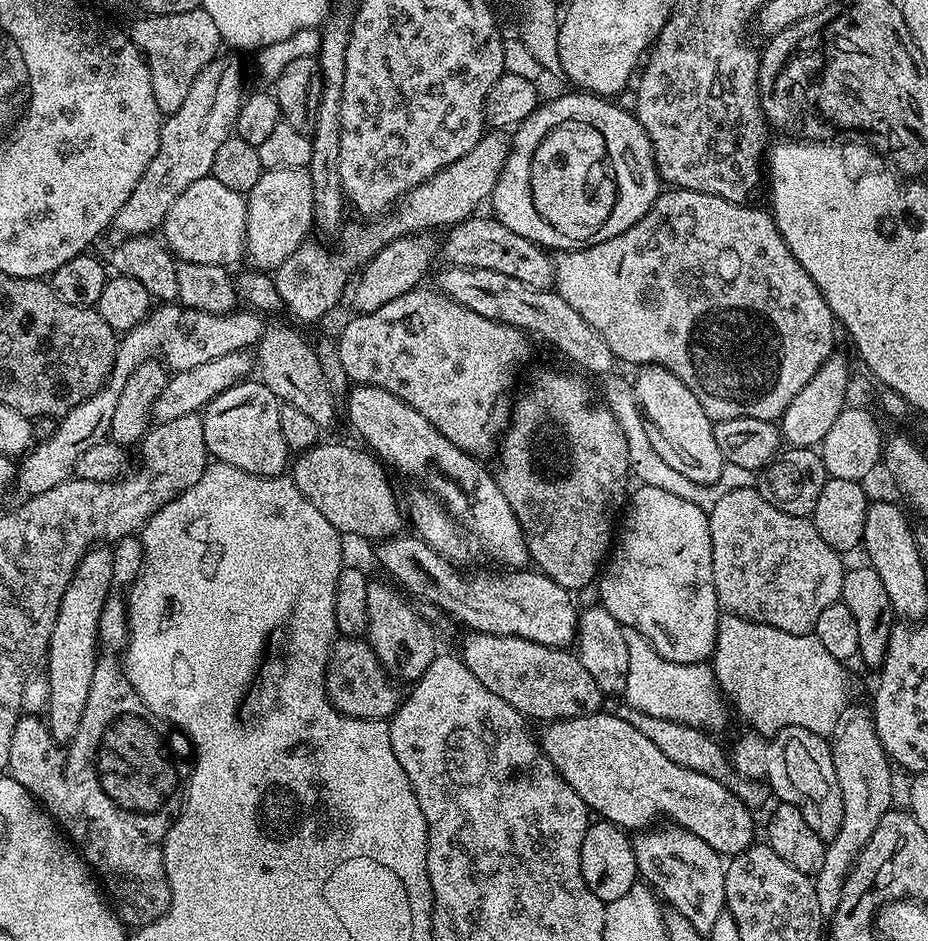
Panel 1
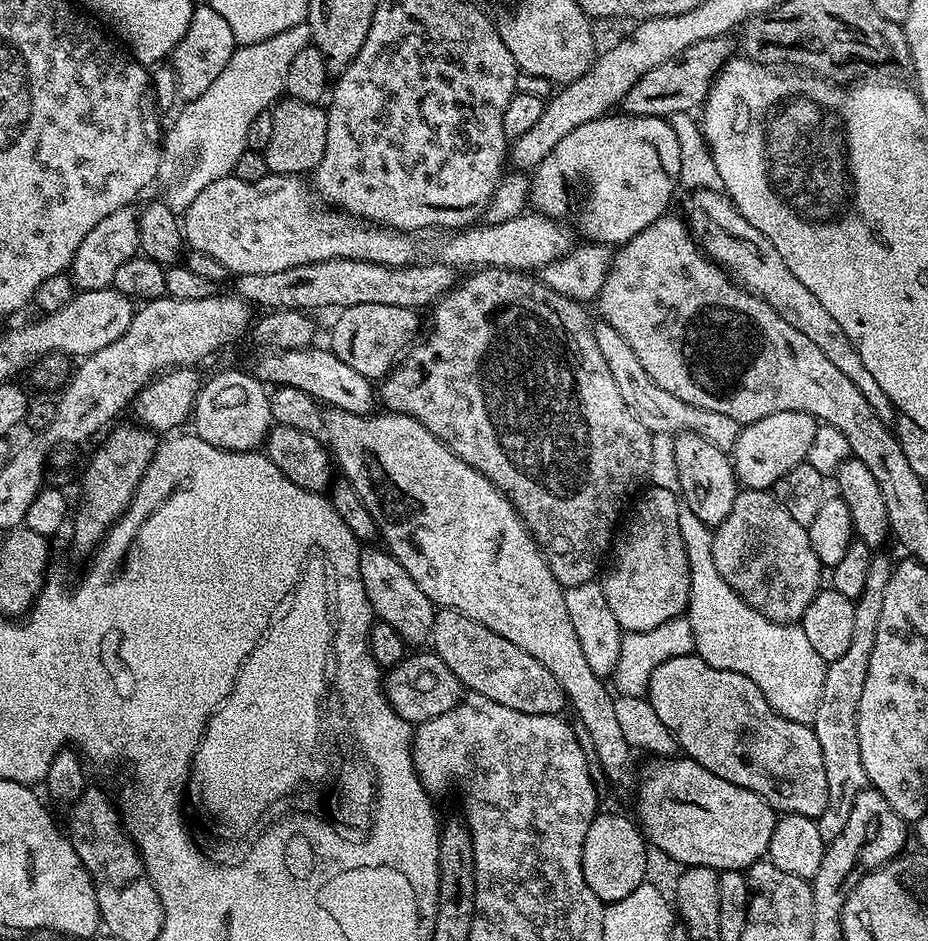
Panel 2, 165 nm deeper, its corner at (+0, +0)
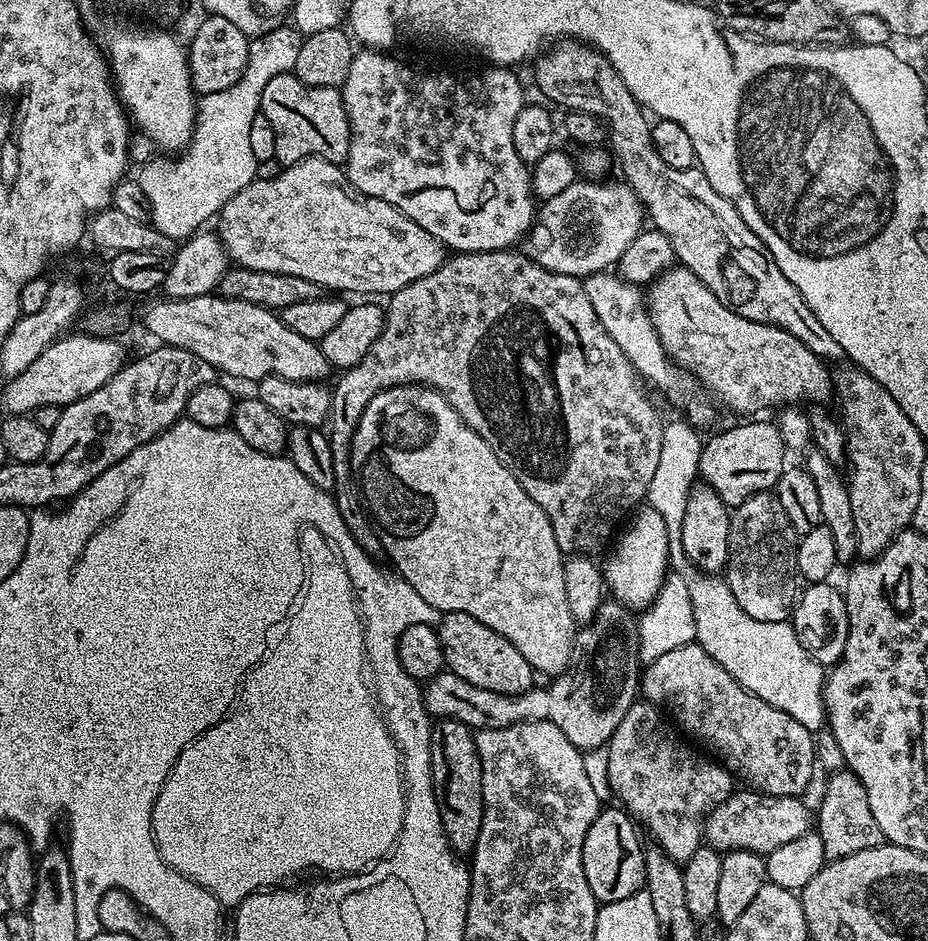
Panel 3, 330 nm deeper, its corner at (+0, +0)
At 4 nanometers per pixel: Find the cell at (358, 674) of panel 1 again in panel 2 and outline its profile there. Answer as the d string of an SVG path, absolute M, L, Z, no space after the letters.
M431 650L420 652L417 656L405 655L393 668L387 669L383 681L384 693L390 706L394 706L399 716L413 726L425 724L430 718L438 718L438 714L446 714L446 710L454 710L454 706L462 698L462 685L454 670L450 670L450 666L446 666L446 662L442 662L442 658L438 658Z

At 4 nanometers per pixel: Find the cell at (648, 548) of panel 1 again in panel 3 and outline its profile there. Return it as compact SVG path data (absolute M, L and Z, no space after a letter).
M644 506L623 525L623 528L611 545L612 553L610 548L607 555L603 557L605 558L602 560L604 583L611 599L625 604L627 608L643 610L652 605L670 571L666 525L662 522L662 514L658 514L658 510L654 510L651 506Z

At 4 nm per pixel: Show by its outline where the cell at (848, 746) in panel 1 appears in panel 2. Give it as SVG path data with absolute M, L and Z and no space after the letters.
M880 554L873 555L870 571L866 574L866 586L854 600L854 631L850 646L842 658L825 667L818 714L810 725L816 731L818 746L822 746L822 762L826 770L826 810L815 817L818 834L825 844L842 834L850 819L854 798L858 798L863 788L869 787L866 766L862 766L862 750L858 750L858 702L862 702L862 686L866 686L866 670L870 670L870 654L874 650L874 638L882 615L882 598L886 598L886 586L890 586L893 567L893 561Z

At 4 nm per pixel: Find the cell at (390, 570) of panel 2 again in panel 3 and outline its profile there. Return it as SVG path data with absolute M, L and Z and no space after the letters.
M520 250L458 252L449 255L444 263L438 266L438 270L434 270L434 274L426 274L422 278L410 282L410 286L402 286L402 290L391 293L387 300L384 325L378 338L374 338L370 350L366 350L362 362L358 362L353 368L345 368L339 373L340 381L332 388L332 409L326 425L327 431L330 433L328 437L330 454L334 454L334 478L336 479L334 495L338 514L342 514L342 518L346 521L350 534L354 534L358 546L362 546L362 550L373 554L384 552L382 542L376 533L376 525L372 517L368 515L368 509L358 491L356 477L352 475L352 435L356 433L356 427L366 406L370 406L370 402L374 402L374 398L378 398L378 394L382 394L382 390L390 390L394 386L403 384L426 384L429 388L438 389L448 399L450 406L454 406L454 410L458 410L458 414L464 419L466 426L470 426L470 430L474 430L479 436L486 438L490 450L494 450L494 454L498 454L498 462L502 462L502 466L509 468L514 474L514 478L518 478L522 490L526 490L526 494L530 494L530 498L534 498L534 502L538 502L538 506L542 506L542 510L546 510L546 518L550 518L550 526L554 526L554 538L558 542L561 552L583 554L589 558L595 557L597 555L595 552L603 553L606 545L613 539L621 521L648 495L648 487L654 479L654 469L658 467L658 457L662 454L662 430L665 421L660 420L651 398L644 393L643 386L645 387L645 385L642 383L641 377L637 376L636 369L632 367L626 354L622 354L622 350L618 350L618 342L614 342L610 338L610 334L606 334L602 322L598 322L598 314L594 314L594 306L590 306L590 298L586 298L586 290L581 277L567 276L540 268Z

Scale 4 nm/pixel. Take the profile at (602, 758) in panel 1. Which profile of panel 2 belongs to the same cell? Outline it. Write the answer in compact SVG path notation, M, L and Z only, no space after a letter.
M656 758L639 781L640 793L636 796L636 812L640 815L638 827L647 843L664 856L677 860L680 866L690 868L713 868L715 872L747 870L768 855L770 838L778 813L761 796L710 774L698 762L687 758Z

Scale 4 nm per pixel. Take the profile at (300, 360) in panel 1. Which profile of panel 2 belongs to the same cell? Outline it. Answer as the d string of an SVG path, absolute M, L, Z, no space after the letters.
M328 408L327 411L324 413L324 430L323 435L326 437L326 444L327 447L330 449L330 455L335 461L335 463L338 465L339 471L340 468L342 471L343 479L346 479L350 482L350 486L354 486L354 490L358 490L358 498L362 498L362 502L366 506L366 510L370 510L370 514L376 519L376 531L378 533L379 539L383 541L383 543L386 545L389 552L391 552L392 557L394 557L398 562L402 562L402 567L405 568L406 574L410 574L410 578L414 578L414 582L418 582L418 590L422 590L422 594L426 594L426 598L430 598L433 602L433 605L439 606L440 608L453 608L454 610L458 610L462 615L464 615L466 618L470 618L474 622L478 622L482 626L486 626L490 630L494 630L494 634L498 634L502 638L506 638L506 642L514 642L514 646L518 646L518 650L526 650L526 654L530 654L530 658L538 658L538 662L542 662L542 666L546 666L546 670L550 670L550 674L554 674L554 678L558 678L558 686L562 686L562 690L564 691L564 695L566 697L567 703L570 705L570 708L573 708L574 711L576 711L576 716L578 719L580 719L579 727L582 729L584 727L583 735L586 737L588 735L587 743L590 745L592 743L591 751L594 753L596 751L596 756L598 759L600 759L600 768L602 771L605 772L606 775L608 775L608 780L612 784L617 784L618 787L624 788L627 786L628 783L631 782L632 779L635 781L638 776L638 772L635 772L634 769L632 769L632 755L634 755L633 749L629 747L629 744L626 742L625 735L621 733L621 726L619 723L617 723L617 716L614 711L614 696L613 693L610 691L608 693L608 688L603 679L601 677L598 677L594 674L594 670L590 670L590 666L588 663L586 663L586 657L582 655L582 646L578 643L578 634L574 634L574 622L570 622L570 614L566 614L566 598L564 597L564 589L560 587L560 583L554 578L554 574L550 570L550 566L546 562L546 558L544 555L540 553L540 548L536 545L536 540L529 534L528 527L524 524L524 519L520 517L517 512L514 510L514 506L512 503L509 502L508 499L505 498L504 495L501 494L501 492L495 488L495 486L492 485L490 482L490 478L486 478L481 472L478 470L474 470L474 466L470 466L466 462L462 462L462 458L458 458L458 454L454 454L451 450L449 450L444 443L438 439L437 436L434 434L430 434L430 430L426 430L426 426L422 426L422 422L418 422L415 418L415 416L409 416L405 414L403 411L400 410L388 410L385 411L388 412L385 414L385 416L376 416L377 414L369 414L365 417L359 416L358 414L350 414L346 410L342 410L341 408Z

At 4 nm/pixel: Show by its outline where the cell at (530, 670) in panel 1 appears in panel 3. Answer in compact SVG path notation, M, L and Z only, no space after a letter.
M443 613L438 631L447 671L458 674L458 678L466 678L470 686L482 686L482 690L507 696L520 696L533 687L534 669L530 662L526 662L526 658L522 658L502 634L494 634L490 626L482 626L482 622L470 618L470 614Z

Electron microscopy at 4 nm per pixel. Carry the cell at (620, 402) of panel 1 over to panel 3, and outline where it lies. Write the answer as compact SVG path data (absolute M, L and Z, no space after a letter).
M687 419L668 420L662 430L662 454L658 457L658 467L654 469L654 479L648 487L647 503L658 514L662 514L662 522L666 525L666 542L668 548L676 548L676 540L682 540L682 518L686 515L686 498L690 490L697 483L700 475L700 449L702 447L702 436L697 429L688 423Z

